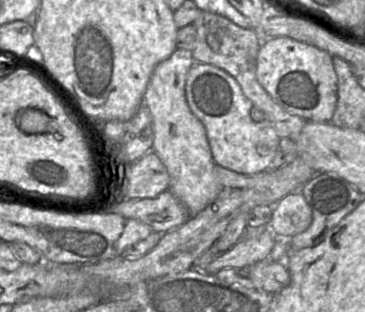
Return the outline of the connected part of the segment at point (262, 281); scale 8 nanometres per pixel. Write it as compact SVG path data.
M267 259L247 268L255 288L267 293L276 294L291 282L290 273L284 262Z

